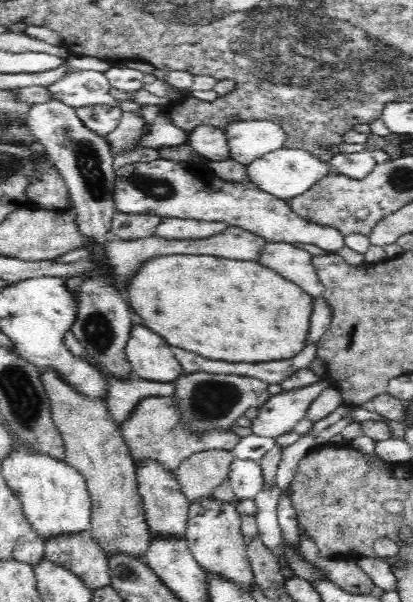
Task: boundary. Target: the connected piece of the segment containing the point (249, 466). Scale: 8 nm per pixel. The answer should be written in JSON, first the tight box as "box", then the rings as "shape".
{"box":[228,458,264,501],"shape":[[[235,458],[230,465],[228,479],[237,501],[255,499],[264,485],[262,467],[254,460]]]}

